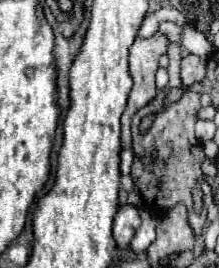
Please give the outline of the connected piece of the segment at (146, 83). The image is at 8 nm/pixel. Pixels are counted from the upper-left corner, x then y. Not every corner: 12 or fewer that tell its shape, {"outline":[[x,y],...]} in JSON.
{"outline":[[157,32],[135,38],[129,50],[133,90],[121,116],[123,148],[131,146],[131,118],[155,94],[159,58],[171,40]]}

